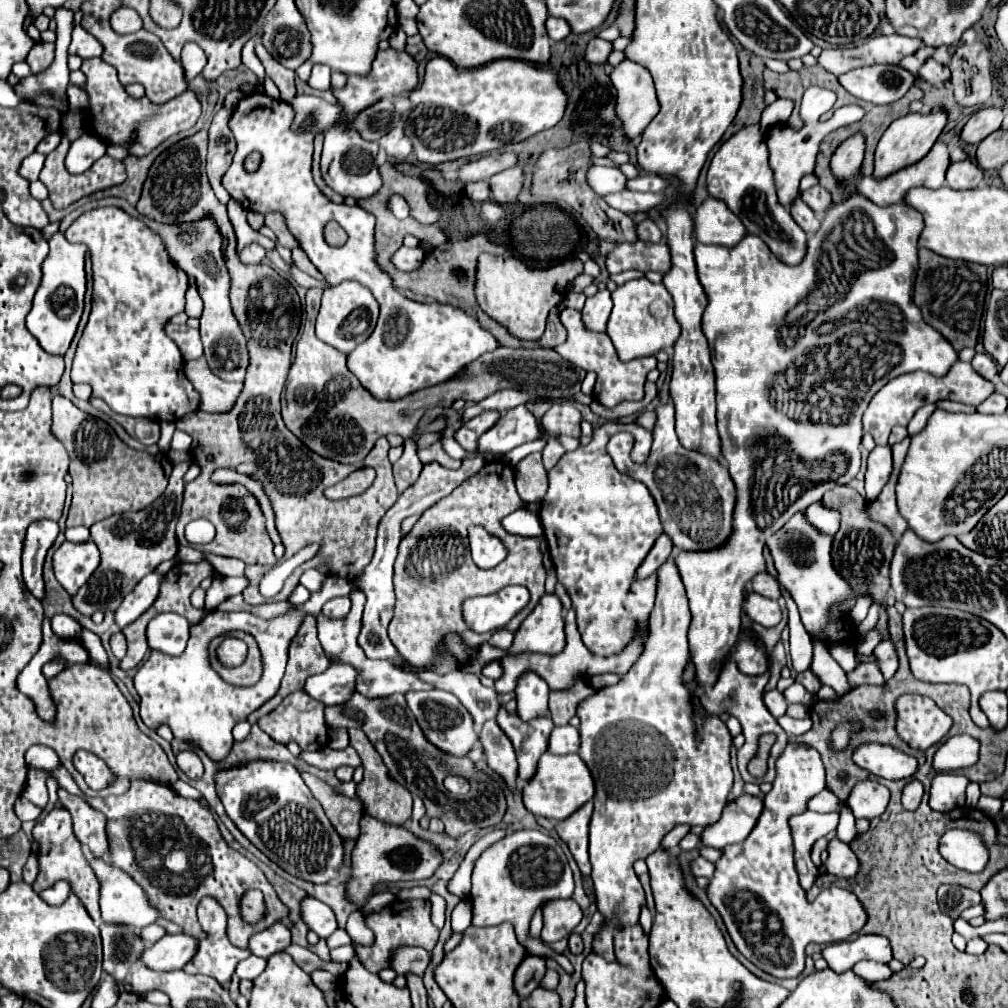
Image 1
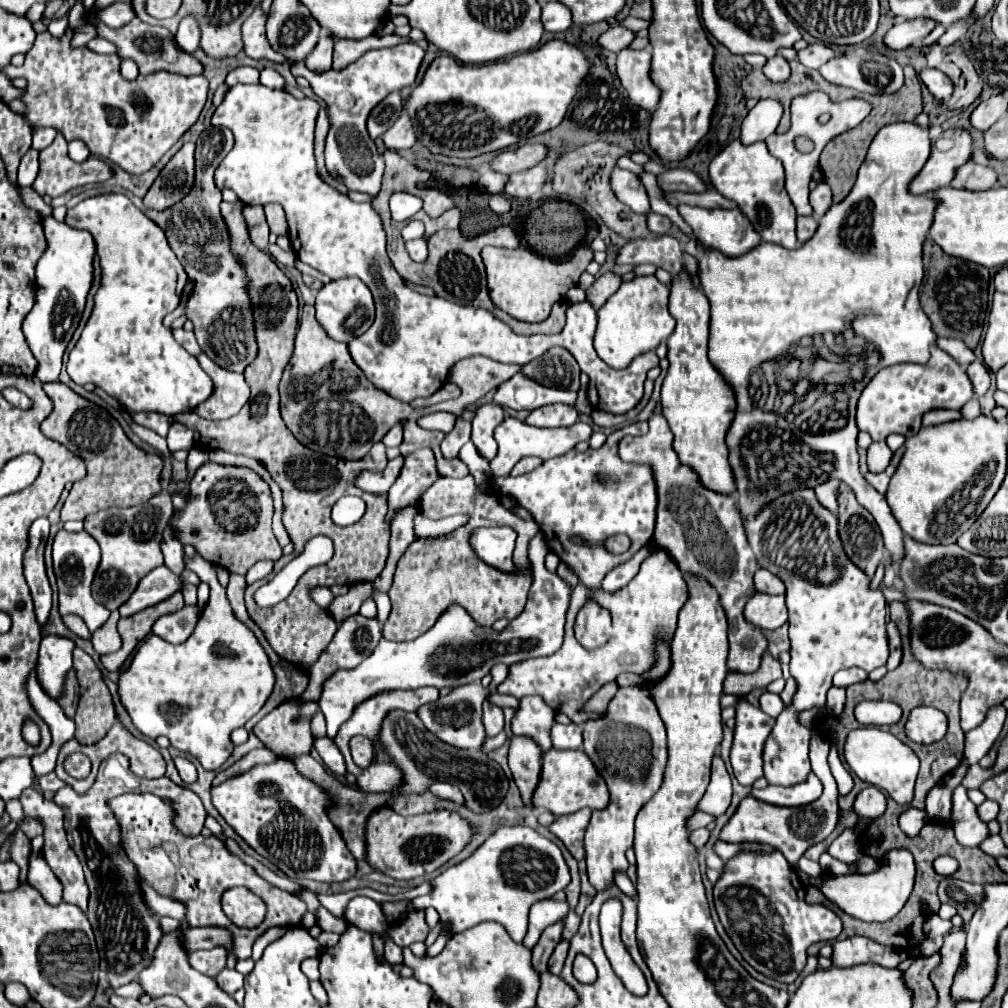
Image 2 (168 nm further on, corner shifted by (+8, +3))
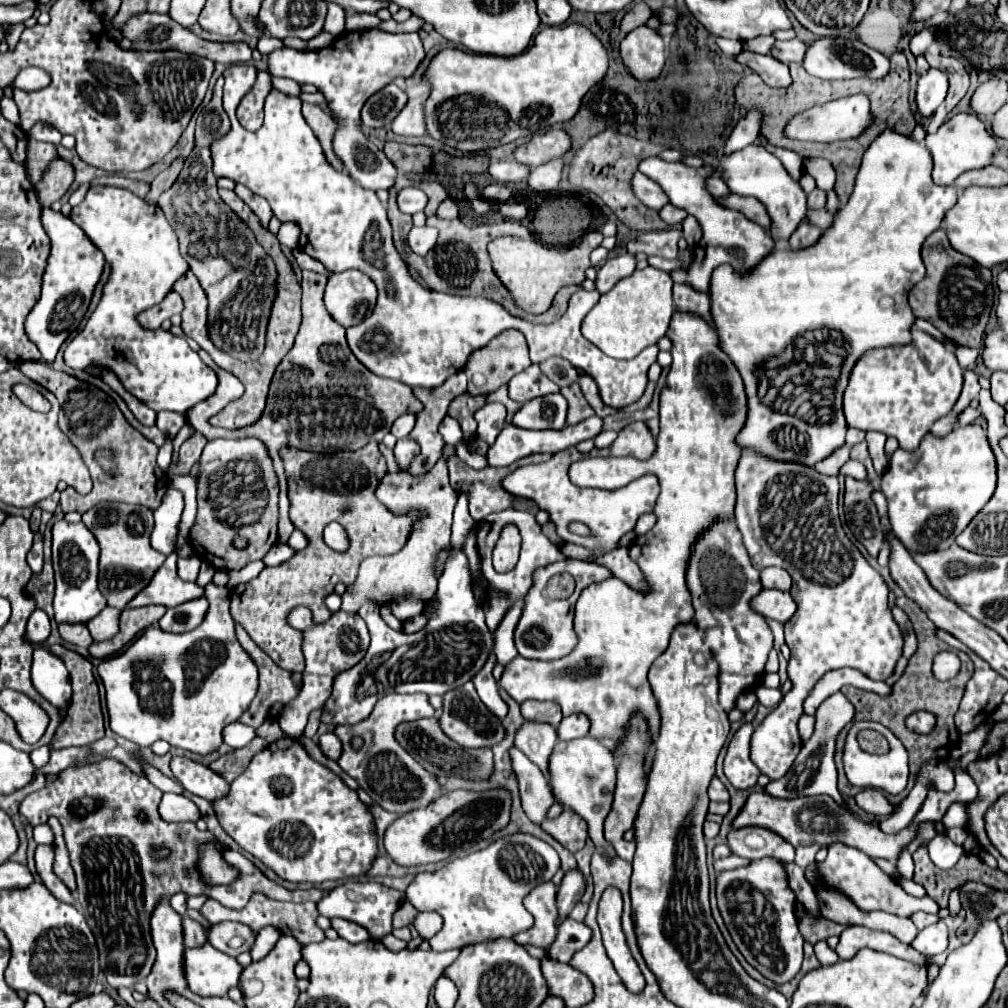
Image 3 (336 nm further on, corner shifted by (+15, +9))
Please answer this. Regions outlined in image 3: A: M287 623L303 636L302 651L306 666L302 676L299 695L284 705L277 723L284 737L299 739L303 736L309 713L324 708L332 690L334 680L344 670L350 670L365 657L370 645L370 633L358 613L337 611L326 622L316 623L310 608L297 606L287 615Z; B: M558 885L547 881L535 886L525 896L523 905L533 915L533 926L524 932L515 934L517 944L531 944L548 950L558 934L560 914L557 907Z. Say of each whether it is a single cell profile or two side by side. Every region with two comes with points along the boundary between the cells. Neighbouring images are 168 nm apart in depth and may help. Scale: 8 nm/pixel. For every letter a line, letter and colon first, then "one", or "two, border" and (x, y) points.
A: one
B: one

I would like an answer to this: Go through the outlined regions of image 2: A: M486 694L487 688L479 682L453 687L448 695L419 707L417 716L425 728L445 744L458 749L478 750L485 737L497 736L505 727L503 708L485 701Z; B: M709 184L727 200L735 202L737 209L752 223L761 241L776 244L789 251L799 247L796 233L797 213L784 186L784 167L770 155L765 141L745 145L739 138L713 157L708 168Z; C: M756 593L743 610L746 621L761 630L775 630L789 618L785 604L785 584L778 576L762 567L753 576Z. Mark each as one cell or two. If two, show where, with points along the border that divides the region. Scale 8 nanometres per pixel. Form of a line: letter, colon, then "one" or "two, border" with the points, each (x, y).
A: two, border (485, 701), (482, 704), (481, 713), (485, 736)
B: one
C: two, border (756, 592), (770, 594), (784, 595)

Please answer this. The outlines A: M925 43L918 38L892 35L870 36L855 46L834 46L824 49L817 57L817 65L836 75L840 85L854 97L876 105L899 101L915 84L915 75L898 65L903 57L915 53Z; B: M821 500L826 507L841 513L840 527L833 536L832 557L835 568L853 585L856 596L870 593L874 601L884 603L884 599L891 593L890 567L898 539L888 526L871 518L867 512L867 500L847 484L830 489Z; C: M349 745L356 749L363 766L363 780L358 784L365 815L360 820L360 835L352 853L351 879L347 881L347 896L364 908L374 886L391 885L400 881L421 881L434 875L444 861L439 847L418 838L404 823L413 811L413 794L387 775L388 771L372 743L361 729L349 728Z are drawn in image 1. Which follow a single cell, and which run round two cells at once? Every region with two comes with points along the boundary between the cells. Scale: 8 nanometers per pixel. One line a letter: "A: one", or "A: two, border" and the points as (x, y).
A: two, border (897, 64), (872, 63), (859, 66), (843, 72), (837, 78)
B: one
C: two, border (365, 814), (367, 813), (384, 822), (403, 826)

